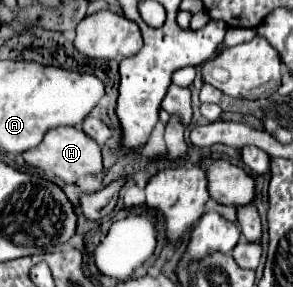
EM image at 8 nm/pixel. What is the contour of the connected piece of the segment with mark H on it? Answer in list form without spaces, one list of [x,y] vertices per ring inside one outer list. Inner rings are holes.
[[[80,127],[50,129],[50,133],[46,133],[44,141],[36,149],[26,151],[22,157],[28,165],[38,167],[42,171],[50,171],[52,175],[60,177],[66,183],[76,183],[76,179],[82,175],[98,175],[104,169],[98,143],[94,139],[90,139]]]

